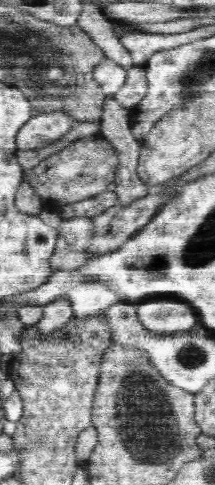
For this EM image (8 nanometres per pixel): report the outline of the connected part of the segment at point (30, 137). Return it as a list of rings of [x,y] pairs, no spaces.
[[[32,116],[18,133],[18,150],[43,148],[73,127],[63,116]]]

